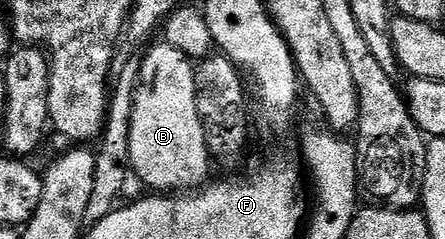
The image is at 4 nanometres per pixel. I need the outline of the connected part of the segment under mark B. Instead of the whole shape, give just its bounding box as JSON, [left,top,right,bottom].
[129,42,210,194]

